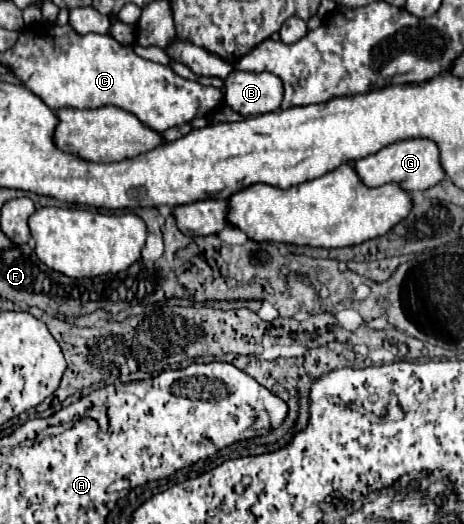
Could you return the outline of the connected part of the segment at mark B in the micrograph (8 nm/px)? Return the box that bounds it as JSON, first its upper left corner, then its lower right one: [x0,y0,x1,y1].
[224,71,282,117]

